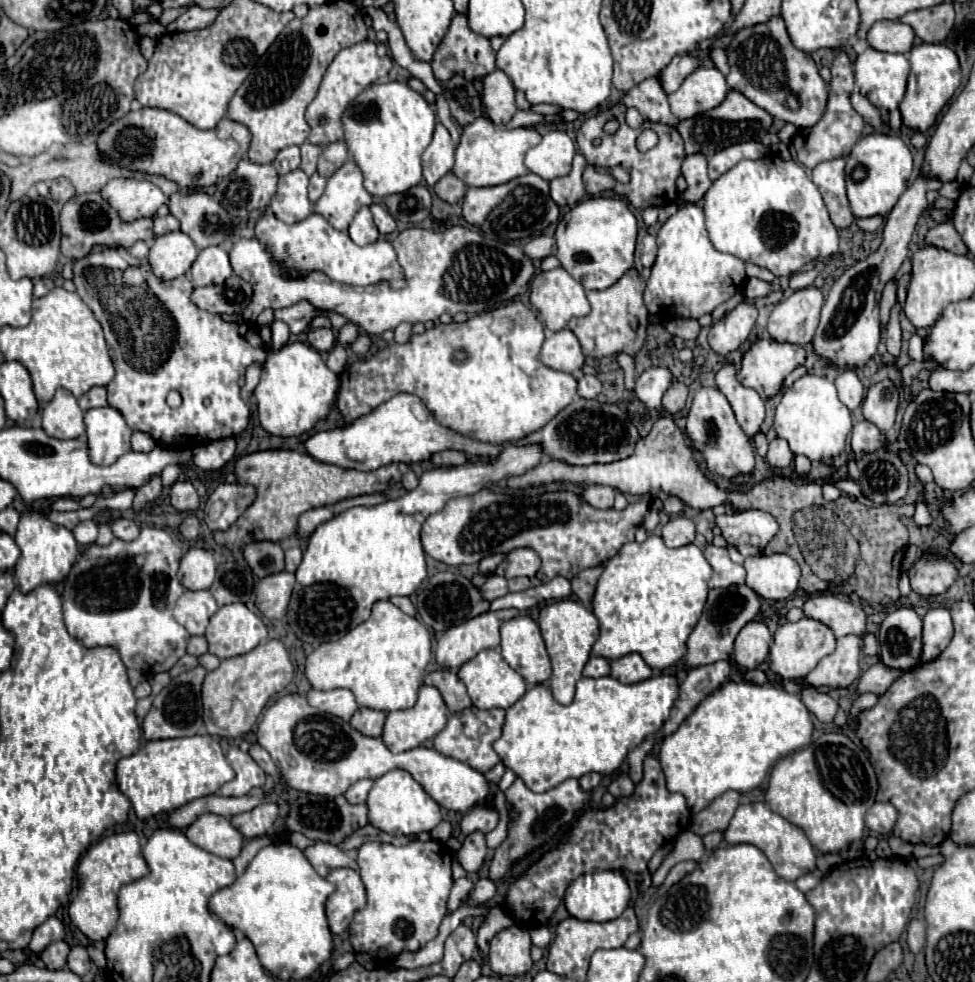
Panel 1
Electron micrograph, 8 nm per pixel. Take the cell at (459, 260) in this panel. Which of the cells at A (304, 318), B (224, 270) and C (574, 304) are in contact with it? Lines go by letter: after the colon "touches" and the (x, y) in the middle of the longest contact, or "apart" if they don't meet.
A: touches (297, 302)
B: touches (229, 261)
C: touches (531, 279)

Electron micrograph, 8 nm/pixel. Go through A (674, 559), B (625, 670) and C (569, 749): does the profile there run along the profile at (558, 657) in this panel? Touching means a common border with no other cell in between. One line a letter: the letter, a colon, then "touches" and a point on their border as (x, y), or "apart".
A: touches (598, 630)
B: apart
C: touches (560, 702)

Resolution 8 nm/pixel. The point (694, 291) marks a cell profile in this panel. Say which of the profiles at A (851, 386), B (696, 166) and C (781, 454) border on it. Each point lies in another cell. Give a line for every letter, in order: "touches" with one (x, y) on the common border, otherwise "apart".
A: apart
B: touches (690, 202)
C: apart

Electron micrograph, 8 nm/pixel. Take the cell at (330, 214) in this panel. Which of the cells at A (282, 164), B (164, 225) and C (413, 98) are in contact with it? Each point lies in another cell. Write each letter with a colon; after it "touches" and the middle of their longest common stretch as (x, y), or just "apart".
A: apart
B: apart
C: touches (362, 180)

